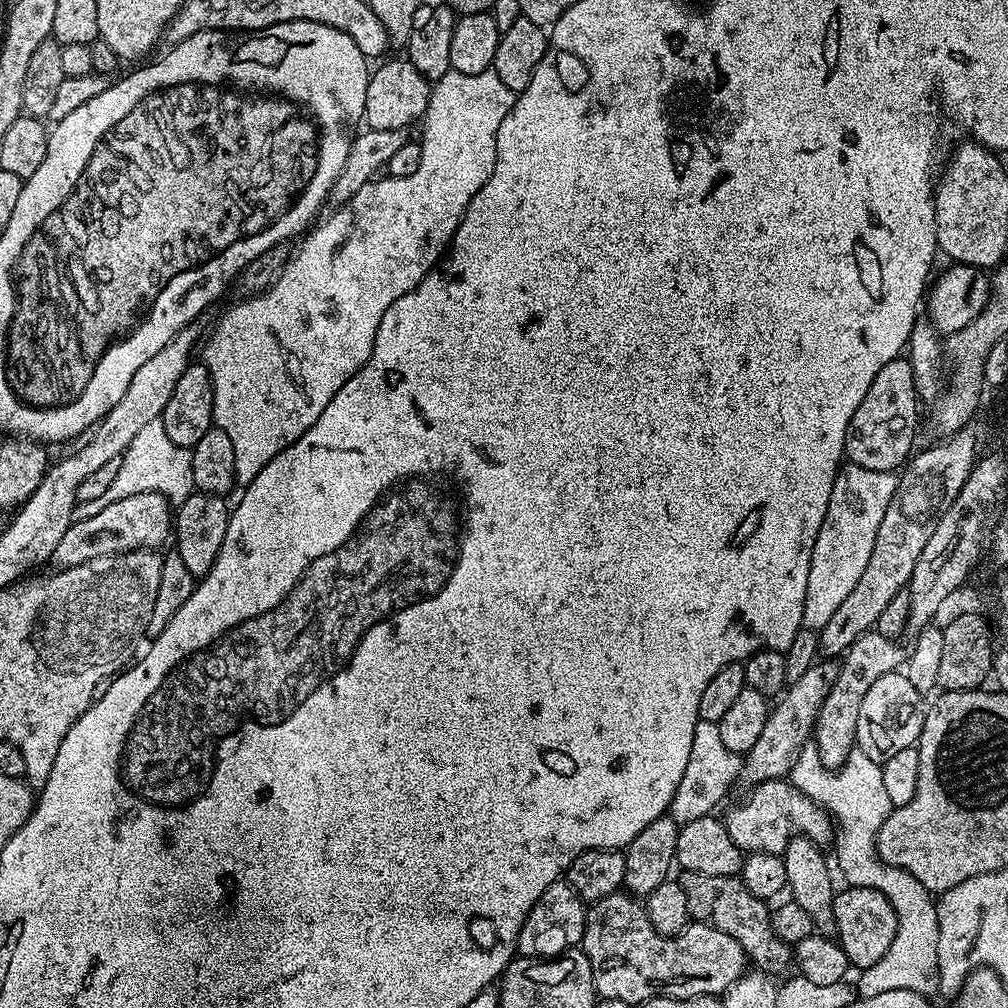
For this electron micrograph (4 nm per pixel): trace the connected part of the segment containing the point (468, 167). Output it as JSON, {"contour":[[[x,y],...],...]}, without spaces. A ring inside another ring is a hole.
{"contour":[[[494,70],[473,76],[449,74],[435,81],[432,84],[432,97],[424,111],[422,121],[424,133],[418,136],[418,143],[422,150],[422,163],[418,165],[418,170],[414,170],[414,174],[410,174],[410,178],[388,176],[383,178],[384,180],[373,179],[366,186],[362,186],[362,190],[358,190],[358,194],[354,194],[354,198],[350,198],[345,204],[341,204],[335,209],[336,213],[321,228],[313,227],[303,237],[305,240],[300,249],[293,256],[291,253],[287,257],[286,263],[276,273],[274,281],[267,288],[244,298],[246,300],[241,304],[234,305],[213,326],[209,336],[207,333],[206,343],[203,345],[205,348],[202,362],[208,368],[214,386],[212,419],[215,427],[226,430],[226,434],[230,437],[230,446],[234,446],[234,474],[237,485],[243,486],[254,482],[254,478],[262,470],[262,466],[266,466],[266,462],[270,462],[270,458],[274,458],[279,452],[286,450],[286,446],[290,446],[295,440],[302,438],[302,434],[306,434],[306,430],[310,430],[310,426],[314,426],[314,422],[318,422],[318,414],[322,414],[322,410],[326,410],[326,406],[330,406],[330,398],[334,398],[334,394],[338,394],[338,390],[342,390],[342,386],[346,386],[348,379],[370,358],[374,338],[378,334],[378,326],[382,322],[382,314],[386,314],[386,310],[390,310],[390,306],[394,302],[398,302],[398,298],[402,298],[402,294],[414,290],[414,286],[418,286],[418,282],[422,282],[422,278],[426,278],[426,274],[441,263],[448,245],[452,242],[452,235],[458,230],[458,226],[466,214],[466,206],[470,204],[474,194],[478,194],[478,190],[482,190],[482,186],[488,181],[494,170],[498,126],[502,126],[502,118],[506,118],[506,114],[510,114],[516,97],[517,93],[512,92],[510,86],[505,86],[502,78],[498,78],[498,74]]]}

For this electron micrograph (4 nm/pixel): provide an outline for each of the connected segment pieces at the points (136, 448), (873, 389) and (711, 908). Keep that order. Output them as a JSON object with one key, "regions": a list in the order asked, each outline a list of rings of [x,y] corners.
{"regions":[[[[159,420],[149,422],[130,442],[130,446],[119,459],[118,475],[109,488],[99,498],[90,502],[78,502],[74,506],[74,517],[93,516],[98,510],[106,510],[110,502],[118,502],[118,498],[130,498],[130,494],[157,492],[167,498],[169,504],[179,506],[190,498],[196,487],[194,482],[194,466],[192,465],[192,449],[174,446],[166,435],[166,426]]],[[[907,358],[891,360],[878,370],[874,382],[870,382],[870,390],[866,390],[866,398],[858,410],[850,418],[850,426],[846,430],[846,442],[844,443],[844,455],[849,461],[866,470],[878,470],[879,472],[896,472],[903,469],[906,461],[913,455],[912,443],[916,440],[916,383],[914,382],[914,370],[912,361]]],[[[684,872],[679,877],[679,881],[686,890],[688,915],[695,923],[709,924],[722,930],[722,934],[730,934],[730,938],[734,938],[734,942],[742,946],[749,961],[759,971],[767,972],[773,978],[783,977],[793,967],[793,949],[785,940],[774,934],[769,905],[765,901],[754,898],[754,894],[746,890],[740,879],[736,876],[707,876]]]]}

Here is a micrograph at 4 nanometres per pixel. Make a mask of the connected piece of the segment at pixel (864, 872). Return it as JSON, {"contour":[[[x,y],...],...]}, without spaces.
{"contour":[[[809,746],[798,754],[790,773],[790,782],[806,798],[810,798],[824,809],[834,821],[834,845],[836,860],[840,863],[840,872],[853,888],[879,888],[882,894],[894,906],[898,918],[898,930],[890,950],[874,966],[859,973],[860,981],[854,987],[860,996],[887,994],[890,990],[914,990],[918,994],[931,997],[940,987],[938,974],[938,914],[933,893],[928,891],[914,874],[901,871],[900,884],[883,884],[889,869],[876,855],[878,830],[882,822],[892,813],[890,797],[886,795],[886,785],[882,782],[882,767],[875,764],[866,754],[854,750],[841,768],[831,769],[822,766],[815,747]]]}

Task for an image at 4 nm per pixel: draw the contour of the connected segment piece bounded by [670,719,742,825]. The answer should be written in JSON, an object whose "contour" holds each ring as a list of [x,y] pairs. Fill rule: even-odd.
{"contour":[[[700,719],[694,726],[694,742],[690,745],[690,762],[686,762],[686,774],[682,774],[682,782],[678,782],[678,790],[674,790],[674,798],[670,809],[671,816],[679,825],[694,822],[694,818],[713,815],[716,807],[724,800],[728,787],[740,778],[741,753],[729,750],[722,742],[720,725]]]}

